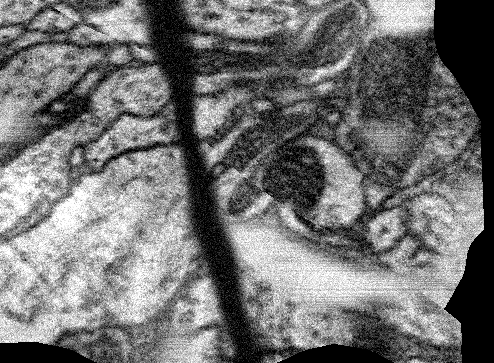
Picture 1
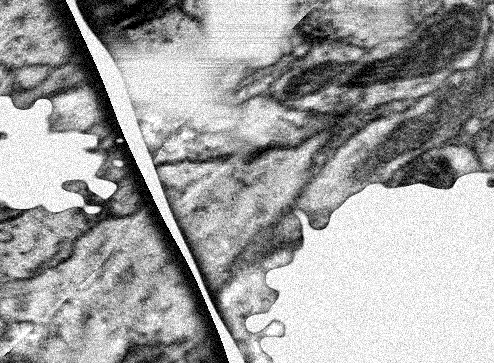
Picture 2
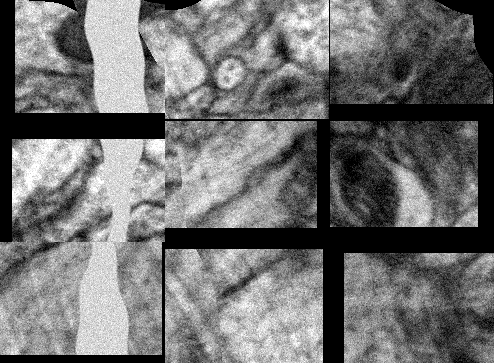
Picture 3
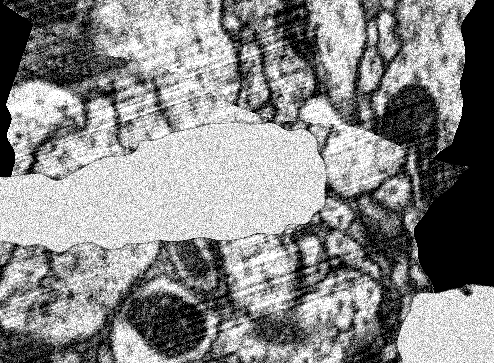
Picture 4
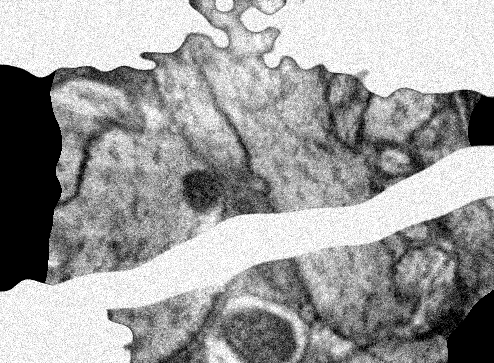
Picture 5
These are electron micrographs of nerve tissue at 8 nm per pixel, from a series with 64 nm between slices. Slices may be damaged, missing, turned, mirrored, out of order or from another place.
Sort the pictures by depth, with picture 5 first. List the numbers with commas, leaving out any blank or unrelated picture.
5, 4, 3, 1, 2

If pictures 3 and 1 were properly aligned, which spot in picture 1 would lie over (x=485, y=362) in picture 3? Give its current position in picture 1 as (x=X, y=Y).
(x=426, y=335)

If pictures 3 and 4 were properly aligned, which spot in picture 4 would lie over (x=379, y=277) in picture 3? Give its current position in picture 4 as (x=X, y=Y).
(x=113, y=273)

